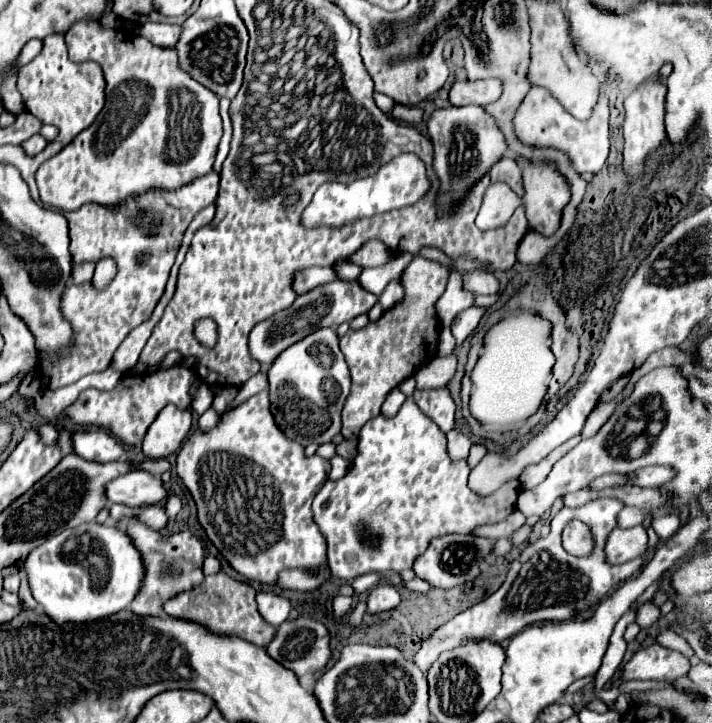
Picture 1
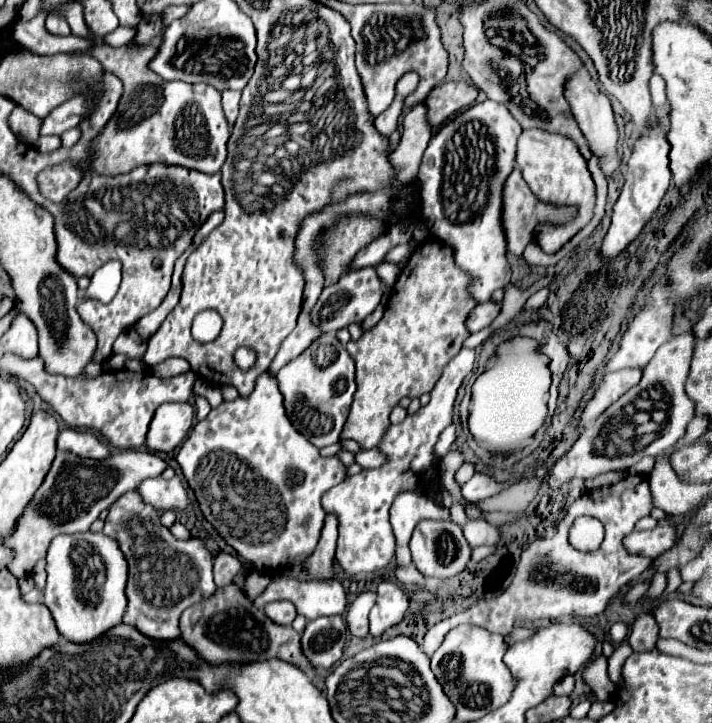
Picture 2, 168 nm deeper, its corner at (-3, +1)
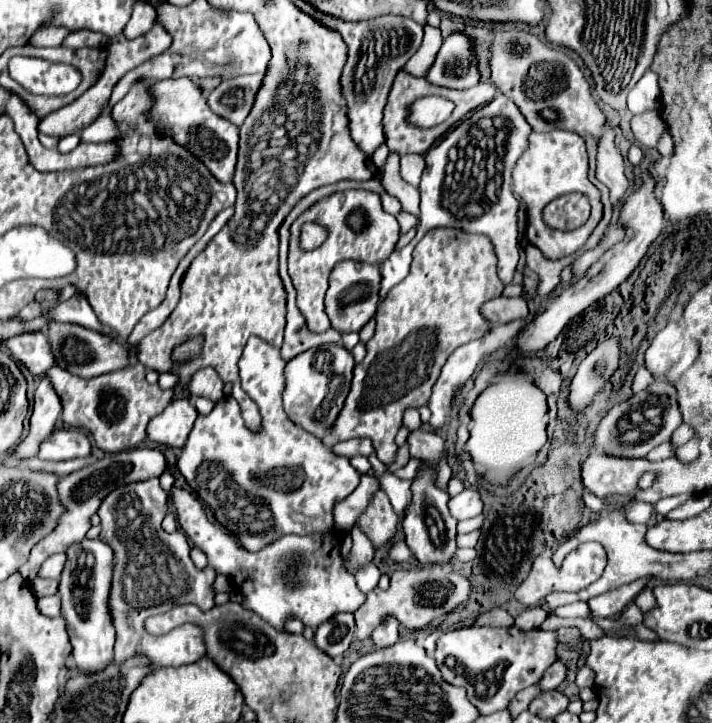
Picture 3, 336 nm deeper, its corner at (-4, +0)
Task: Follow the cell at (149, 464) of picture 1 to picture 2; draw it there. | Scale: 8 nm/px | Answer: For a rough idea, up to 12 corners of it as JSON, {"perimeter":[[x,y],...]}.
{"perimeter":[[149,451],[103,461],[57,453],[21,513],[7,569],[29,575],[53,537],[101,511],[167,463]]}

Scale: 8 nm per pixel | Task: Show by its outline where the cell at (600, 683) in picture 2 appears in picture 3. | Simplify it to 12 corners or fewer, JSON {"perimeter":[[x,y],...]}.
{"perimeter":[[582,666],[576,674],[578,688],[594,688],[594,670]]}

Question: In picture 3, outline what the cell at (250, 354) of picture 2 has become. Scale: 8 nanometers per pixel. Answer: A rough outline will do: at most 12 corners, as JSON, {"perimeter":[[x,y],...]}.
{"perimeter":[[252,336],[242,388],[198,416],[178,470],[256,552],[324,534],[360,482],[282,408],[280,350]]}

